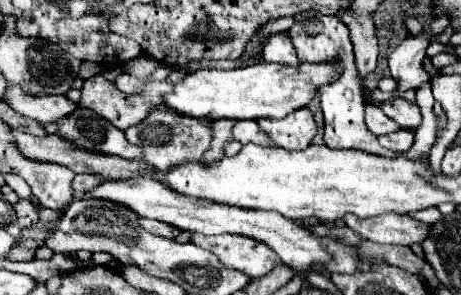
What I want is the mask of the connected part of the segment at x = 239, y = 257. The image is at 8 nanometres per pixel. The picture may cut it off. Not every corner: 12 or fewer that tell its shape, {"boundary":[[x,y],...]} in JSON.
{"boundary":[[243,235],[191,243],[213,251],[227,267],[263,277],[279,261],[269,247]]}

